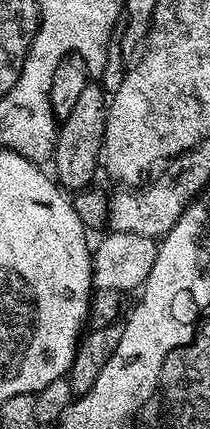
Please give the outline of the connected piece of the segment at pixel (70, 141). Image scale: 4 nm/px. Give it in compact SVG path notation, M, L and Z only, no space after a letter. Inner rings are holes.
M91 82L83 86L83 94L77 99L75 107L71 109L71 114L67 114L67 118L60 121L57 143L53 145L51 153L51 165L53 164L52 171L62 189L80 190L94 183L93 175L99 172L99 157L102 155L105 142L106 111L106 89L100 83Z

